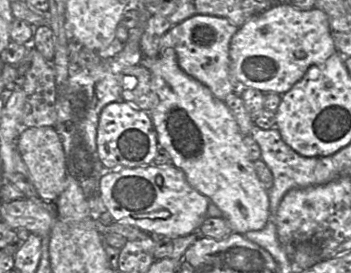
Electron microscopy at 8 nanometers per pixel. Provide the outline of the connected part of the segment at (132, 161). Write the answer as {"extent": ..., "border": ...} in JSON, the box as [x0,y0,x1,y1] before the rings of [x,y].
{"extent":[96,100,159,170],"border":[[[123,100],[109,103],[102,109],[96,144],[99,159],[106,170],[151,165],[159,148],[151,114]]]}

